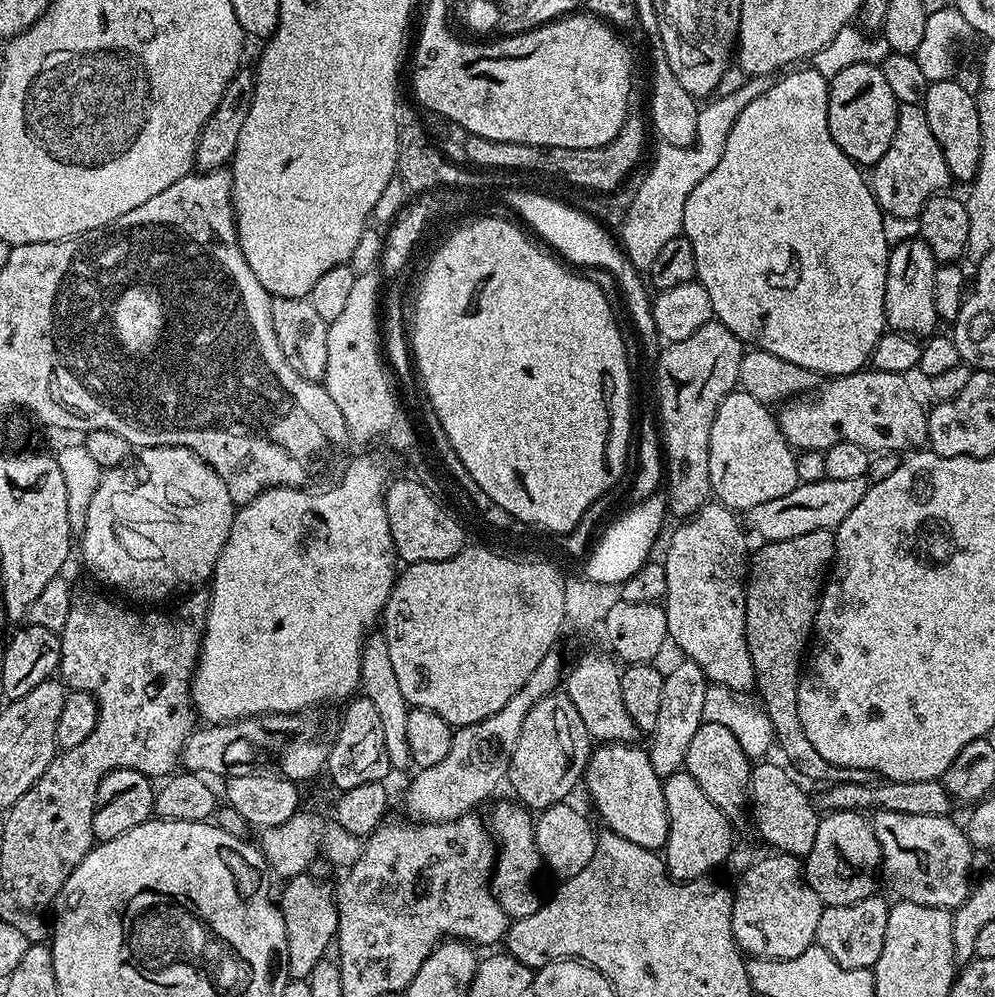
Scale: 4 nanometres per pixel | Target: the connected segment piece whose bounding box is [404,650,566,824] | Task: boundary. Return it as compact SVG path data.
M553 650L538 662L538 667L530 673L530 678L522 682L522 690L498 710L498 714L490 714L482 722L474 722L465 728L453 731L450 751L442 762L434 762L434 766L419 769L416 777L408 784L408 793L404 796L404 804L408 807L407 815L416 822L441 824L447 820L457 820L459 816L467 816L495 790L505 783L510 758L514 758L514 746L518 746L518 734L522 734L522 722L526 722L526 714L538 701L553 695L556 688L561 687L562 677L566 672L566 664L560 661L559 651Z

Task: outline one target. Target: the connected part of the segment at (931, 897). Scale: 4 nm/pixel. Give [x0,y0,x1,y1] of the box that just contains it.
[870,811,974,910]

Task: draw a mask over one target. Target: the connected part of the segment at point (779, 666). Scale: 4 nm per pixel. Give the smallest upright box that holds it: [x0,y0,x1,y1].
[746,530,845,786]

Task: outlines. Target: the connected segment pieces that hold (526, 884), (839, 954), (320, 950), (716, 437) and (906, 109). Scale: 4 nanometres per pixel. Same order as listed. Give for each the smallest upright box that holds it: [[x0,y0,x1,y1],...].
[[490,800,542,921],[815,894,889,968],[278,874,338,980],[710,390,801,510],[870,103,953,220]]

